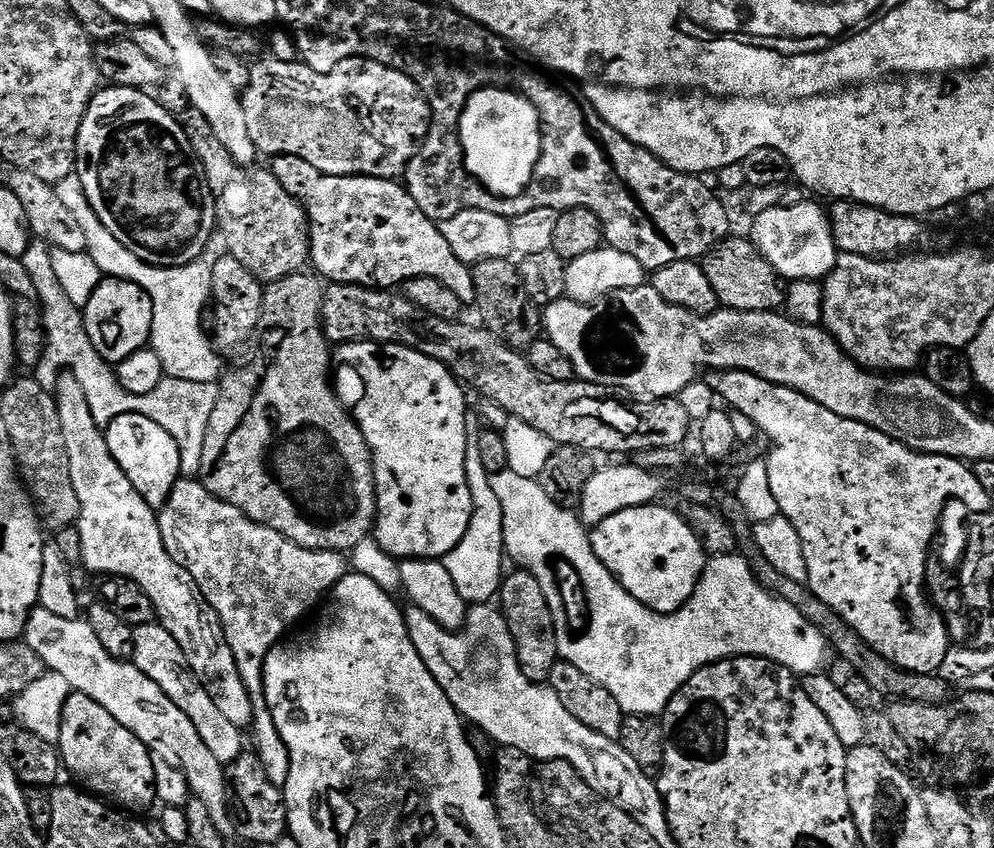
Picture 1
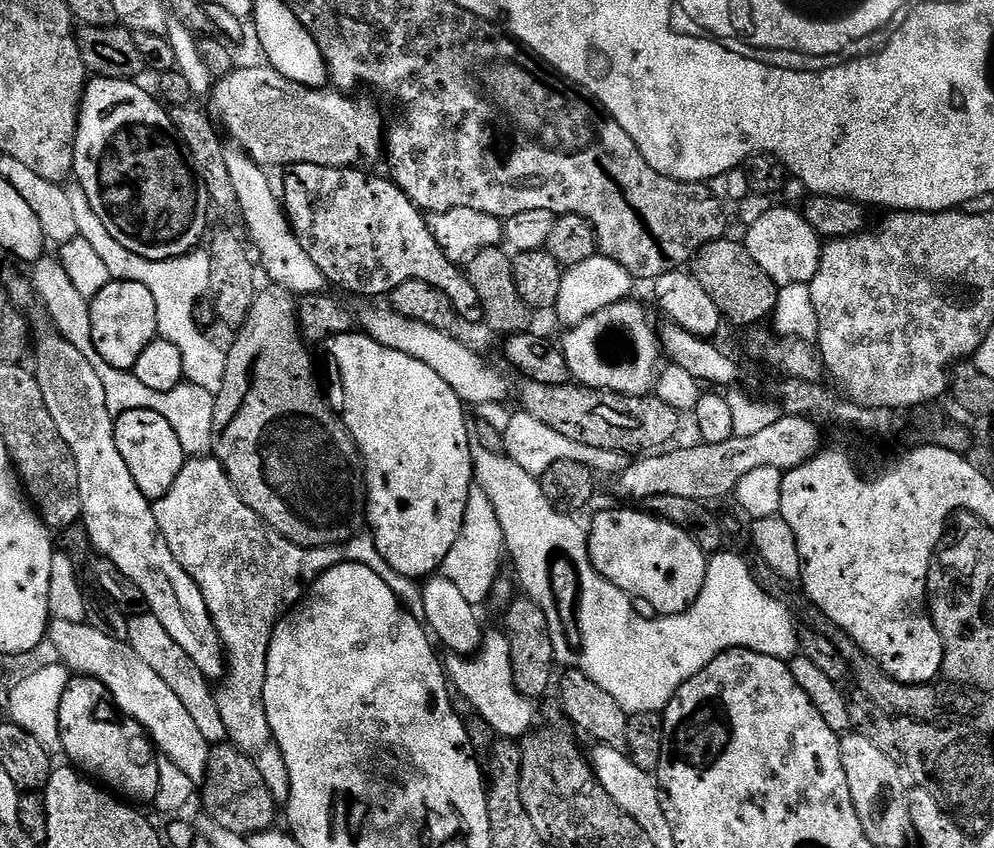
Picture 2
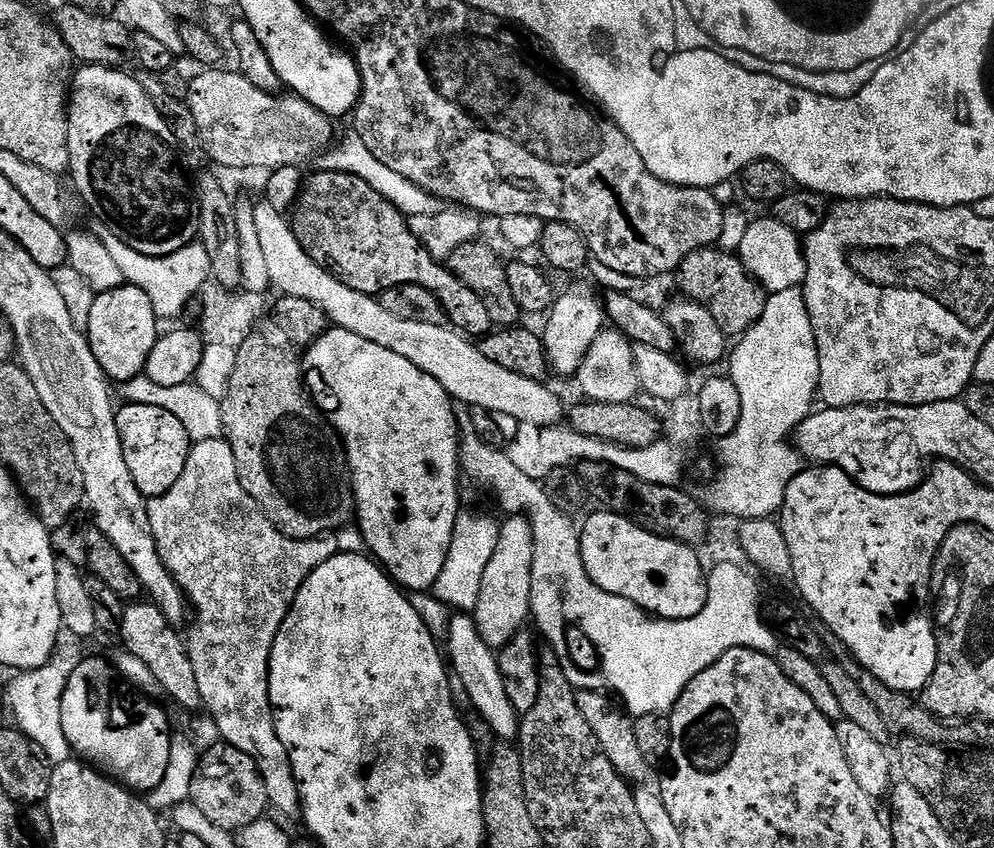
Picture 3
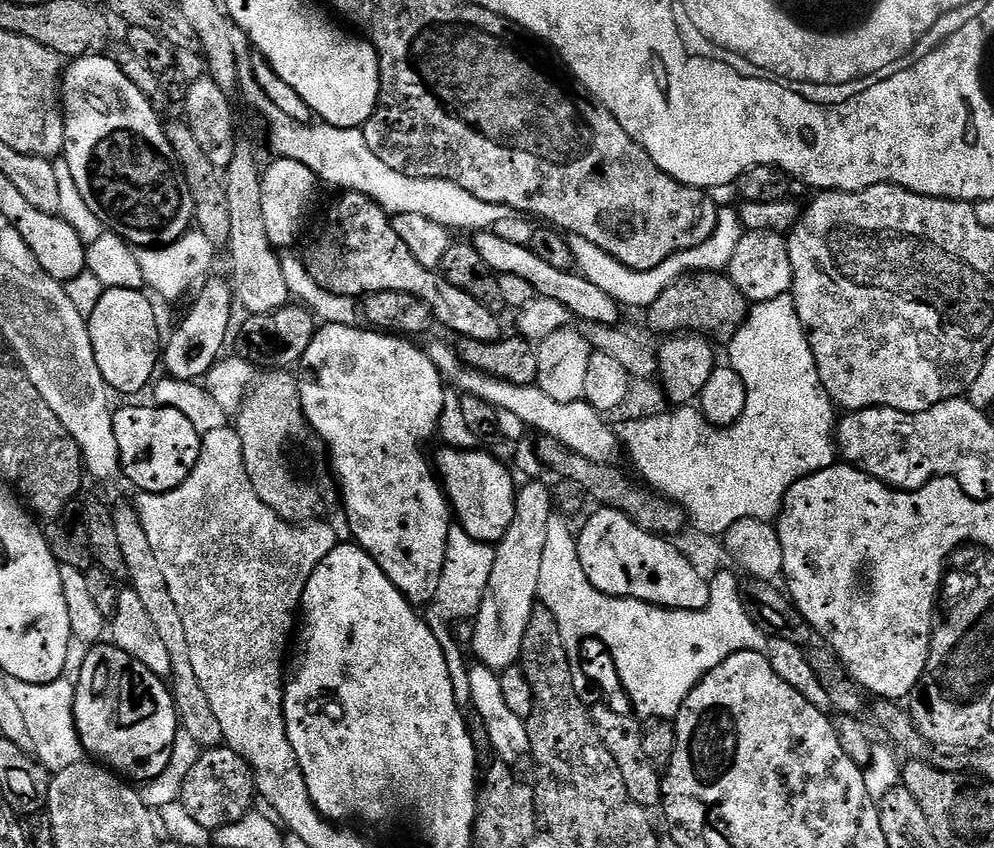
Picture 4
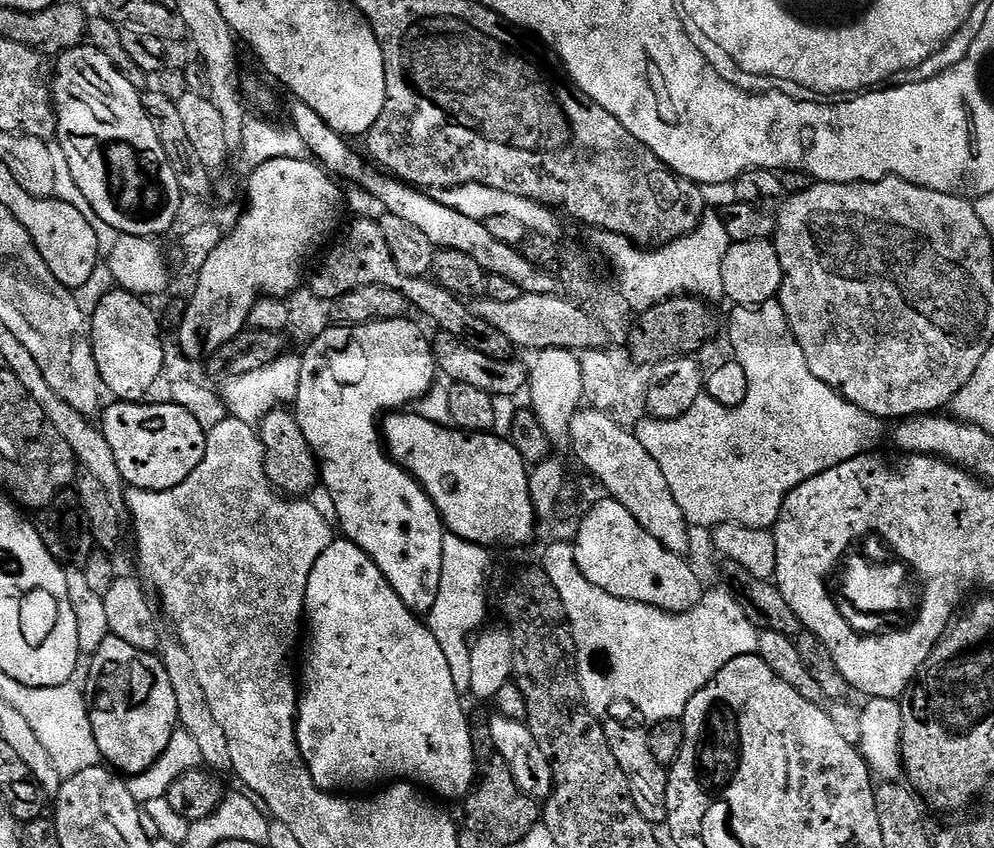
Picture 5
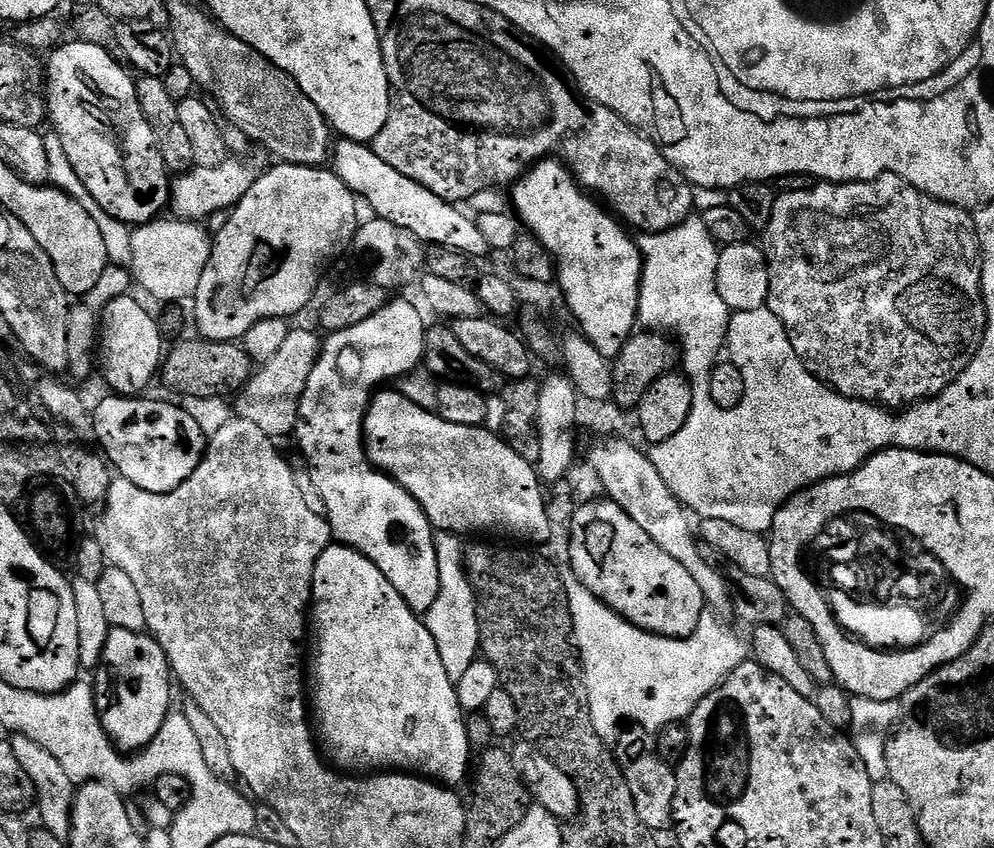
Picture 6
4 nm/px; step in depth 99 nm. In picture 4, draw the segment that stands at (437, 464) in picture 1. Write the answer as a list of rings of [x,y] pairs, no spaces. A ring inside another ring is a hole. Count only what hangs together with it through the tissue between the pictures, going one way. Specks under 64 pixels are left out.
[[[324,324],[317,331],[298,365],[296,385],[302,410],[328,446],[330,468],[338,481],[342,508],[348,512],[355,543],[369,552],[409,604],[427,606],[442,578],[448,530],[454,516],[437,473],[420,447],[437,435],[446,382],[427,351],[416,345],[419,343],[400,334],[360,327]]]

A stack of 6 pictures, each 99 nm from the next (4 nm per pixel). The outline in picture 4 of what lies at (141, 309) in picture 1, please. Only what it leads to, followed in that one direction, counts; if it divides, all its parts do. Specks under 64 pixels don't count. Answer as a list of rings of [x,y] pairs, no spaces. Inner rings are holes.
[[[105,288],[102,298],[98,298],[98,306],[94,306],[94,314],[86,317],[88,321],[88,333],[90,334],[90,342],[94,346],[94,362],[98,362],[98,370],[102,374],[102,378],[108,383],[109,389],[113,393],[116,392],[140,392],[152,380],[156,368],[158,372],[158,361],[162,356],[162,338],[158,334],[158,330],[154,326],[154,310],[150,310],[150,302],[147,295],[143,291],[135,288]]]

